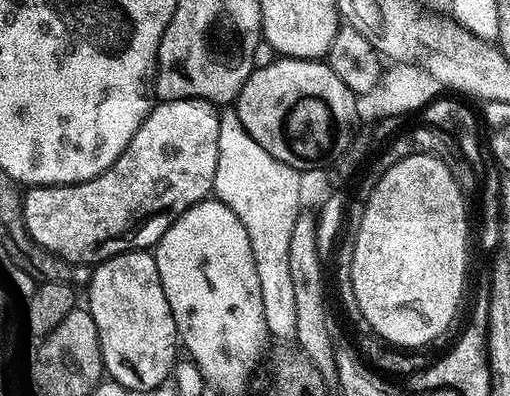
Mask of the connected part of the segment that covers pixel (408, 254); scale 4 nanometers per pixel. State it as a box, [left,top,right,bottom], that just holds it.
[352,155,468,349]

